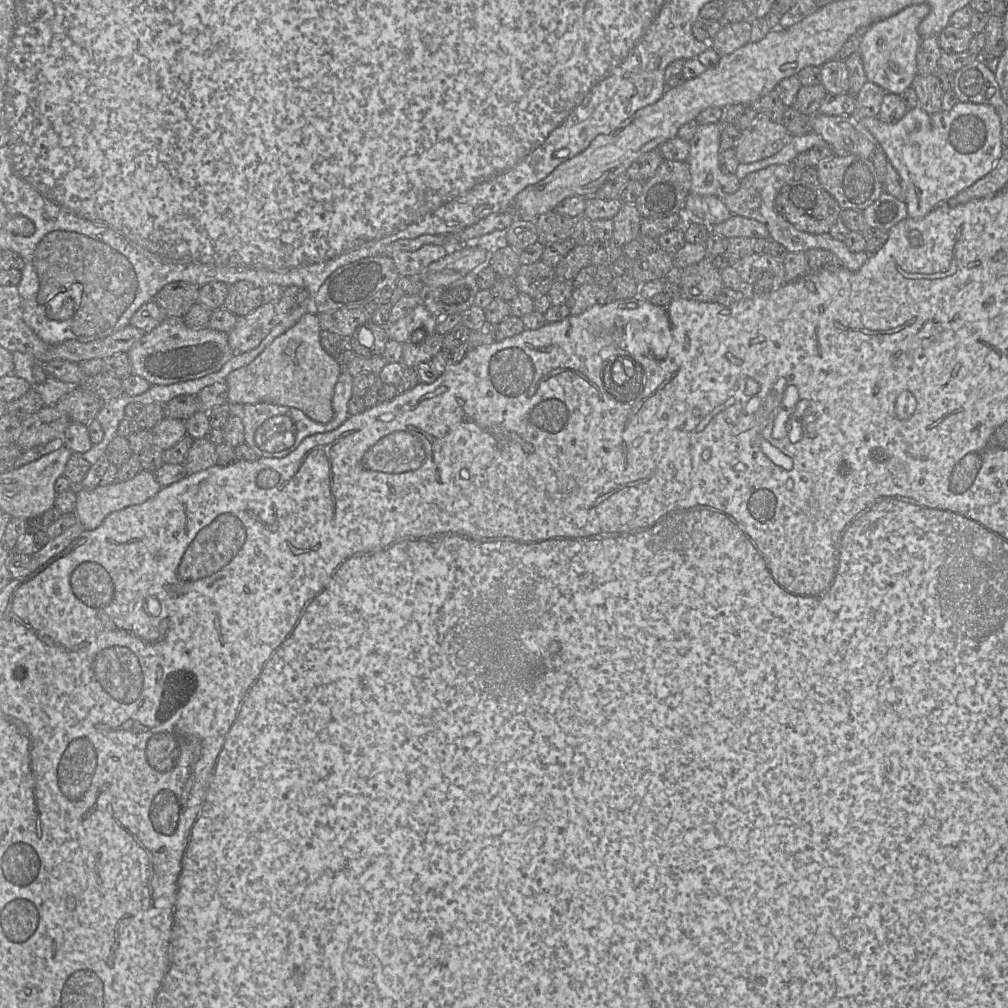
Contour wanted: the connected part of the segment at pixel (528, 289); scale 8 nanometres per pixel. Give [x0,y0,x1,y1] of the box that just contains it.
[514,260,555,299]

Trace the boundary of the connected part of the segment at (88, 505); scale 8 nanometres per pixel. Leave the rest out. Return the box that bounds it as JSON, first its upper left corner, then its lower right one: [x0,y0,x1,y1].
[75,469,162,530]

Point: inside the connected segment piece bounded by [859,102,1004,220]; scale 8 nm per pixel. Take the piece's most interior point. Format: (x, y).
(938, 155)

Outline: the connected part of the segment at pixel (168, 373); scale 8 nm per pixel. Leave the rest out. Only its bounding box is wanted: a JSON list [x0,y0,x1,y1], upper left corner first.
[127,317,235,385]

